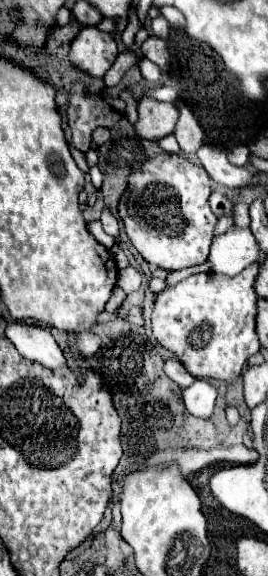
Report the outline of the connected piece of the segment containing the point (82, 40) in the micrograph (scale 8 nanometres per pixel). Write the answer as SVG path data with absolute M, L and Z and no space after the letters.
M84 27L70 43L68 57L76 69L92 77L104 77L118 57L118 45L110 33L102 33L96 27Z

